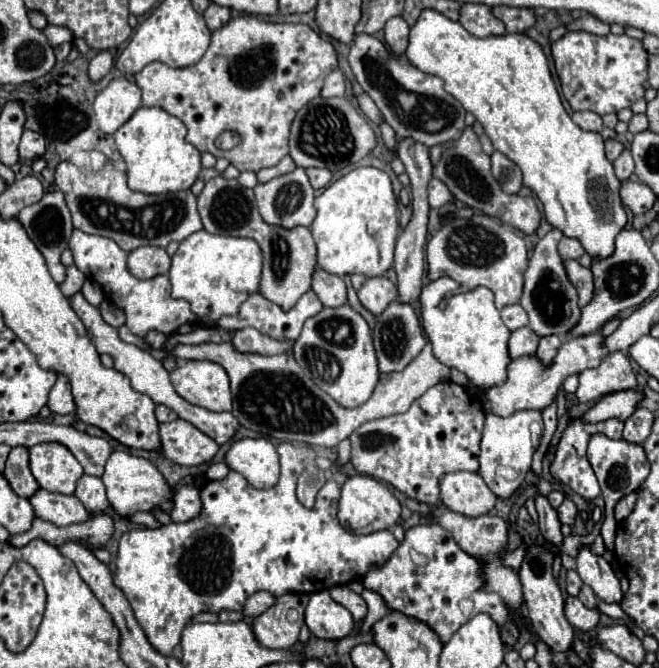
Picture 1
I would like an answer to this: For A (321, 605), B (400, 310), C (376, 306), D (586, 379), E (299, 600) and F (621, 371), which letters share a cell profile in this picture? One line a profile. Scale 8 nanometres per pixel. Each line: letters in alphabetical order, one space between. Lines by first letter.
A
B
C
D F
E

